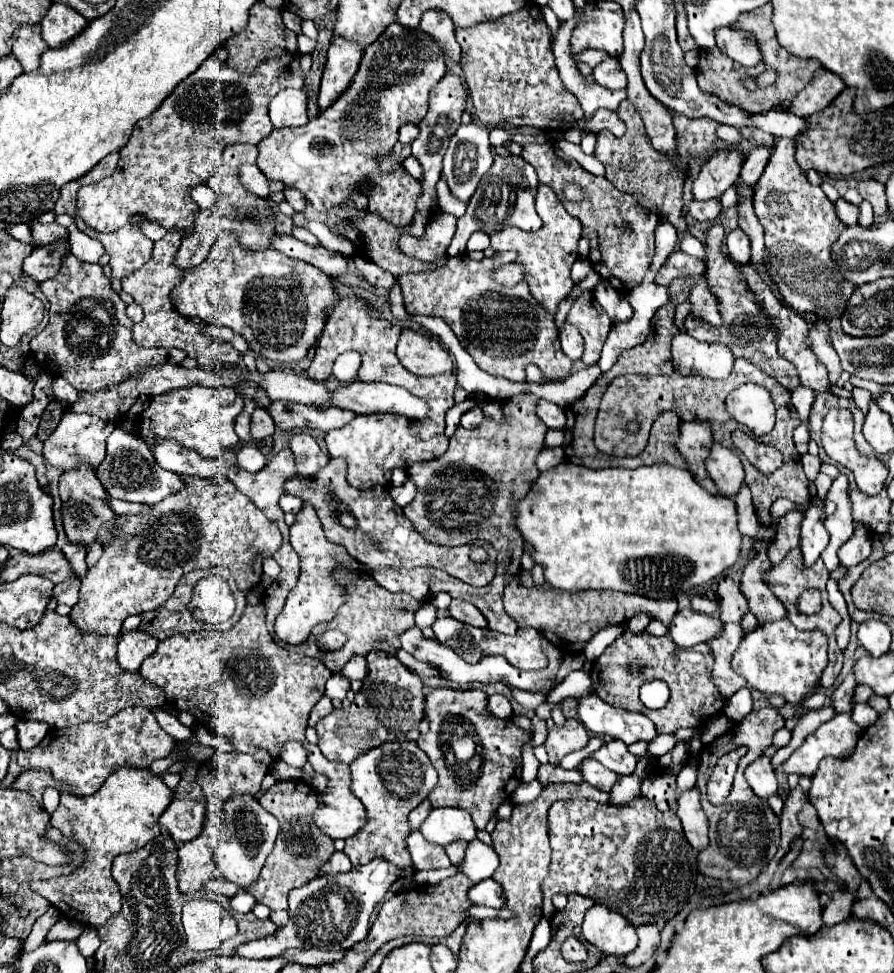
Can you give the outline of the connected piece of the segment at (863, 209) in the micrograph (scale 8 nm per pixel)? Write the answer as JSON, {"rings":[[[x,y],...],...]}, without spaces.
{"rings":[[[863,200],[861,206],[859,206],[859,224],[861,226],[871,226],[873,224],[873,208],[869,206],[867,200]]]}

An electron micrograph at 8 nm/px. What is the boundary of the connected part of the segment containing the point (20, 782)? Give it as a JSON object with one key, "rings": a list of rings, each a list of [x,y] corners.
{"rings":[[[23,770],[19,776],[17,776],[17,780],[11,784],[11,788],[13,790],[27,790],[27,792],[31,792],[31,790],[39,790],[39,788],[57,788],[57,790],[67,790],[67,786],[65,784],[59,784],[59,782],[55,782],[47,772],[43,772],[43,770]]]}

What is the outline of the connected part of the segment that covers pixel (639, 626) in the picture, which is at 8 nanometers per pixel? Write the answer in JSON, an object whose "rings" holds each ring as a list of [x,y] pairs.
{"rings":[[[641,614],[641,616],[637,616],[637,618],[633,618],[633,620],[629,620],[629,624],[623,628],[623,632],[633,632],[633,634],[637,634],[637,632],[643,632],[645,628],[647,628],[647,624],[649,624],[649,616],[645,616],[645,614]]]}

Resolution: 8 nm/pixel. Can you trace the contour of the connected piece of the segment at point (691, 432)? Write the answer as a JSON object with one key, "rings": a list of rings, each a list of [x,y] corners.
{"rings":[[[683,422],[681,424],[681,436],[675,444],[677,452],[687,460],[687,468],[693,472],[695,480],[711,494],[717,492],[717,486],[705,472],[705,458],[711,450],[713,436],[707,422]]]}

